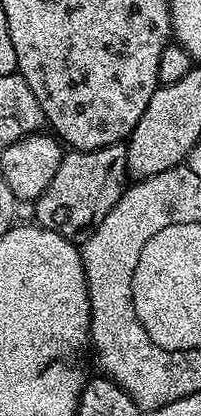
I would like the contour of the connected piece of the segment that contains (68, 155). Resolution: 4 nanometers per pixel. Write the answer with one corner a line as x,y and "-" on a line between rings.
116,143
115,145
107,145
103,149
95,149
94,151
75,151
66,150
61,157
59,169
55,169
55,177
51,177
51,185
47,185
47,189
43,189
43,193
35,200
37,207
36,222
40,226
51,229
55,233
59,233
65,239
76,240
77,235
84,236
93,230
98,223
104,221
107,213
111,213
111,209
121,200
121,196
127,190
127,182
130,178
127,169
127,146
125,143

